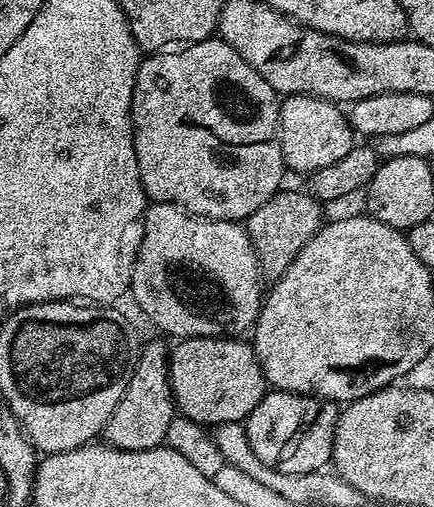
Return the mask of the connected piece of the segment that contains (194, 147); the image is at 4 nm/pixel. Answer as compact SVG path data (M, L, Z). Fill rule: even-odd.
M223 40L195 41L172 51L157 51L146 56L135 75L135 91L131 103L135 155L146 198L153 203L175 205L186 213L191 213L195 217L207 217L210 221L244 222L246 217L250 217L259 207L263 207L263 203L267 203L267 199L271 199L279 192L282 188L281 176L286 176L287 173L285 160L281 154L281 143L277 139L278 108L279 94L270 87L267 79L263 79L263 75L259 75L259 71L255 71L255 67L251 67L251 63L247 63L243 55L239 55L239 51L232 49Z

